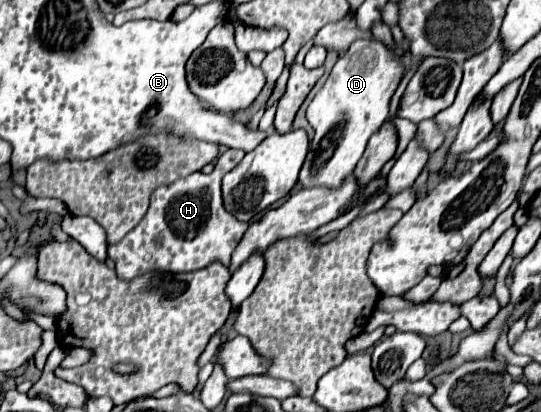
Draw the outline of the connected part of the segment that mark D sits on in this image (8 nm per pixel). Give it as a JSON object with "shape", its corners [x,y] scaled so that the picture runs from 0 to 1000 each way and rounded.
{"shape":[[[658,97],[643,117],[643,126],[625,141],[625,150],[614,165],[614,180],[606,184],[603,204],[591,214],[591,223],[584,228],[584,238],[577,243],[577,252],[569,257],[569,272],[566,272],[569,296],[580,311],[580,330],[577,330],[573,364],[569,364],[566,393],[558,403],[555,432],[551,432],[551,442],[562,456],[577,456],[577,451],[628,456],[632,442],[654,417],[658,393],[665,388],[684,330],[695,325],[695,316],[702,316],[702,306],[717,291],[721,238],[732,223],[736,199],[739,199],[743,175],[747,175],[747,165],[736,155],[736,136],[750,121],[754,121],[750,102],[732,107],[732,117],[721,121],[699,97]]]}

